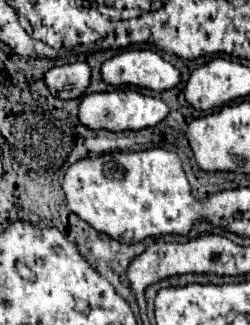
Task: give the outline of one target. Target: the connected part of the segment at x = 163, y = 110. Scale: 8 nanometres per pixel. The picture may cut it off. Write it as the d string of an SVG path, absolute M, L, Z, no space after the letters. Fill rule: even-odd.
M113 90L113 92L97 92L97 94L87 94L81 98L79 106L79 120L91 130L111 130L111 132L121 132L121 130L141 130L159 124L165 116L169 114L167 104L161 98L145 96L135 90Z

